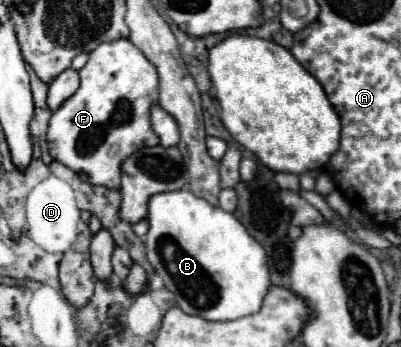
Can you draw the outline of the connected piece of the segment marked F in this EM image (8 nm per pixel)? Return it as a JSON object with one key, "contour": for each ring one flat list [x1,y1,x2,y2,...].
{"contour":[[129,40,101,44,79,70,81,86,51,116,47,144,51,156,69,166,87,184,119,190,121,164,133,152,157,146,149,110,157,102,157,70]]}

